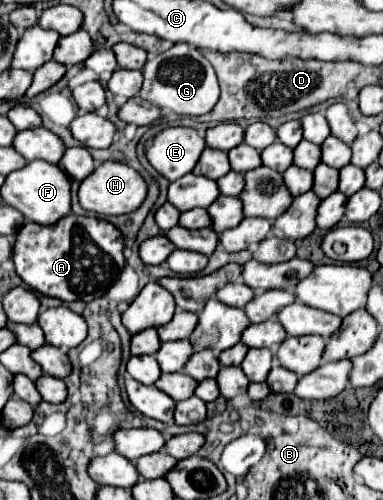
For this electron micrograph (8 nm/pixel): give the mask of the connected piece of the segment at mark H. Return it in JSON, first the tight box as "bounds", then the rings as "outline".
{"bounds":[78,162,146,216],"outline":[[[102,162],[100,166],[94,168],[92,176],[80,182],[80,188],[78,188],[80,206],[100,216],[112,216],[112,214],[118,216],[118,214],[134,212],[144,202],[144,198],[146,198],[146,184],[142,176],[134,168],[122,162]]]}

